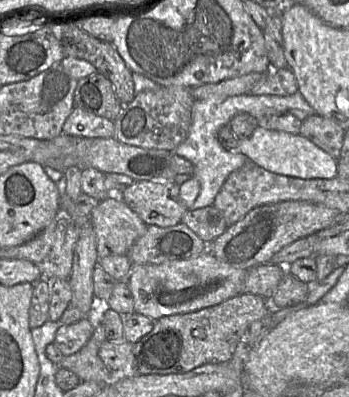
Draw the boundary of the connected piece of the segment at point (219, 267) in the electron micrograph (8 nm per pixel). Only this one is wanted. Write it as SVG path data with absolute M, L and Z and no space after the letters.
M210 252L198 257L161 264L132 265L126 284L134 299L134 313L154 321L175 314L185 314L218 305L243 293L246 270L218 260Z

